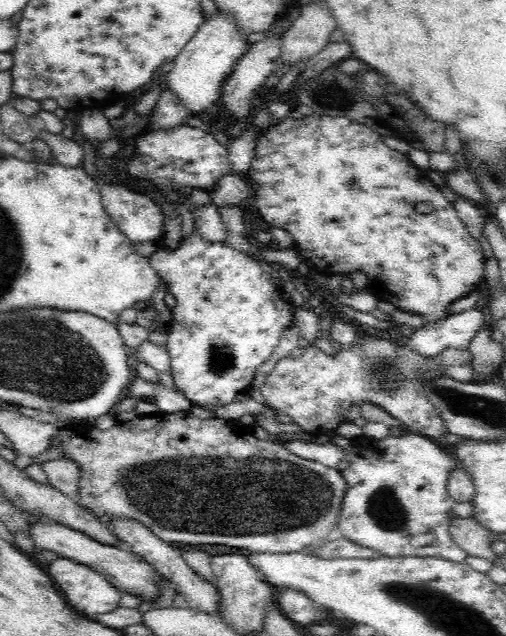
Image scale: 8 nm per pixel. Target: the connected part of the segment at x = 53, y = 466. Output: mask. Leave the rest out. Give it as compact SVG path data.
M63 457L44 462L41 466L47 475L49 485L70 498L78 497L81 469L75 461Z

